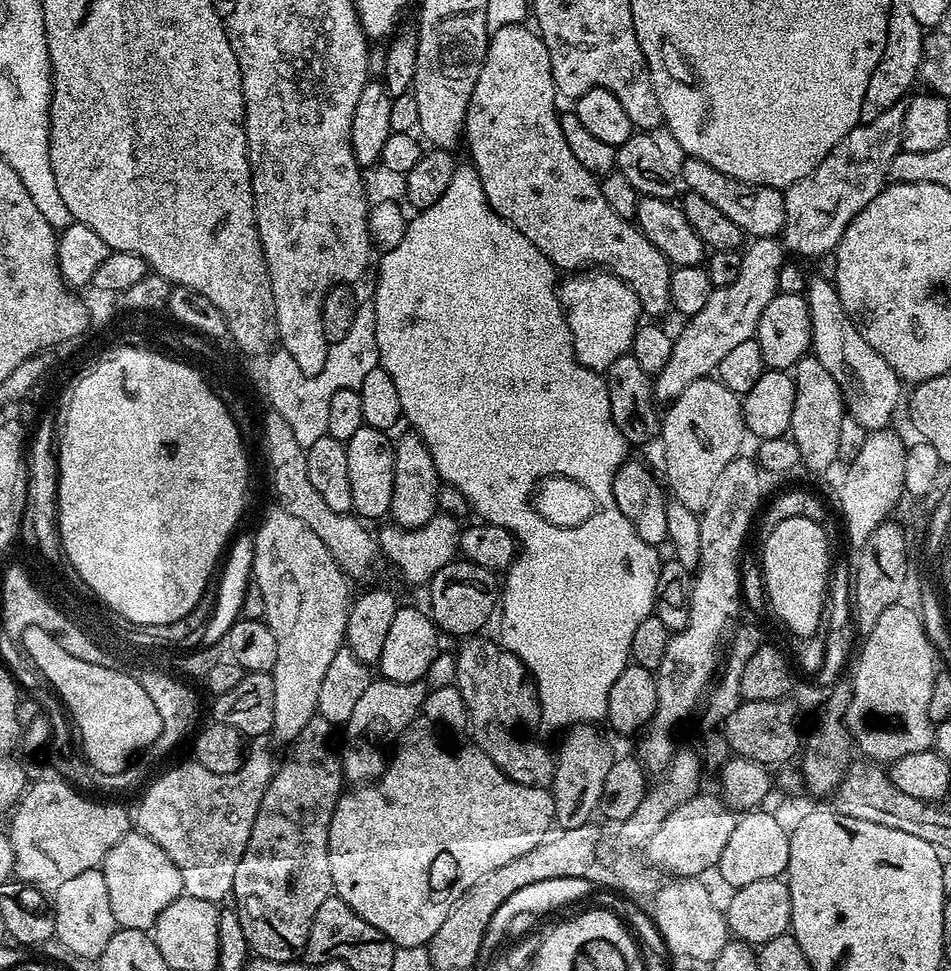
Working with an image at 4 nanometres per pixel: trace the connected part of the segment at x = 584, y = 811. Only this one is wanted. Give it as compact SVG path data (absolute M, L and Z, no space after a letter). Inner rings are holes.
M577 724L575 728L563 733L564 741L560 752L555 753L556 773L550 785L554 802L554 824L561 832L578 830L578 826L589 823L599 809L602 798L602 785L606 783L606 774L614 759L614 751L608 740L599 732L599 727L590 724Z

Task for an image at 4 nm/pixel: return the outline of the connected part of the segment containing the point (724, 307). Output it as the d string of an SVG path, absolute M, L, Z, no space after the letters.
M770 236L753 239L748 250L743 251L738 278L724 287L715 287L706 305L685 321L686 326L673 339L670 358L653 379L653 396L657 401L675 400L692 382L713 375L731 349L755 337L758 319L779 293L778 274L787 259L781 242L779 237Z

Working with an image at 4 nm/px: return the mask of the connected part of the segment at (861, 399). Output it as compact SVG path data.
M812 276L806 289L810 310L810 334L812 335L811 355L815 356L838 382L844 394L844 407L851 419L857 420L866 430L889 427L893 422L892 411L900 400L902 381L896 371L884 358L862 338L856 324L848 317L842 306L835 283L824 276Z

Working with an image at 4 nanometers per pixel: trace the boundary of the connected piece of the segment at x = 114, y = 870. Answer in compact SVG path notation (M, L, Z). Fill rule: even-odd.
M129 830L108 851L102 871L106 878L106 890L110 894L110 910L114 910L114 918L120 928L133 928L139 932L148 932L154 926L158 914L162 914L162 910L166 910L166 906L170 906L170 902L185 895L182 874L170 858L170 854L166 854L166 850L162 850L162 846L158 846L158 842L154 842L139 830Z

